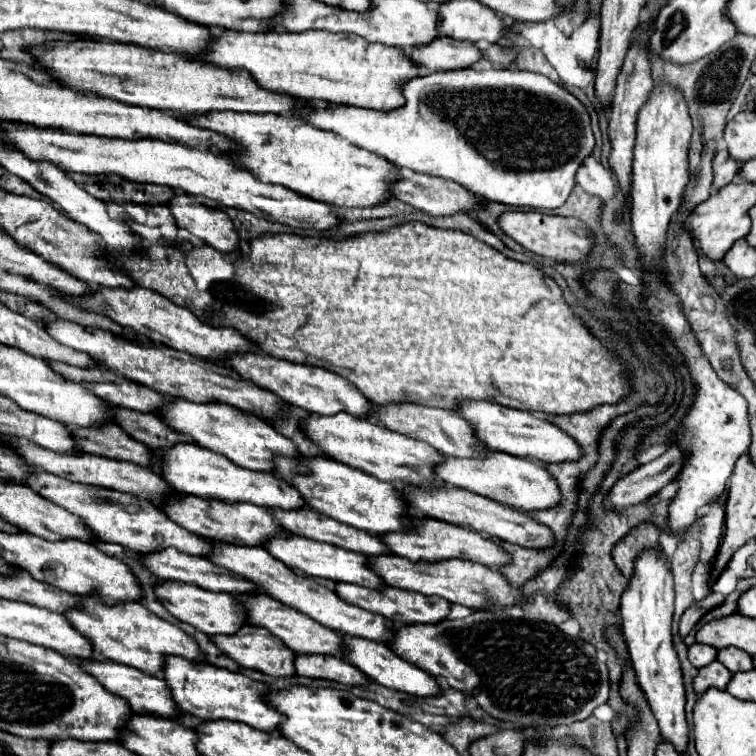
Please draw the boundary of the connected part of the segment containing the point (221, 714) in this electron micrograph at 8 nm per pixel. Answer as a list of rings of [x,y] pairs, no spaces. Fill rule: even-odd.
[[[168,656],[164,658],[162,678],[170,688],[170,696],[174,704],[180,710],[198,716],[202,720],[224,718],[224,720],[244,722],[262,732],[276,732],[282,720],[282,714],[272,710],[262,700],[262,694],[268,692],[268,686],[244,676],[242,672],[230,672],[226,668],[218,668],[208,662],[188,662],[180,656]]]

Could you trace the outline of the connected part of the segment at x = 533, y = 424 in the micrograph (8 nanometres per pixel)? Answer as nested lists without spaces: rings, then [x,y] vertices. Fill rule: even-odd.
[[[464,400],[458,404],[456,410],[460,416],[466,418],[466,422],[472,422],[476,430],[476,438],[480,438],[480,442],[484,442],[492,450],[500,450],[512,456],[532,456],[540,462],[578,460],[580,456],[576,440],[564,434],[562,430],[558,430],[544,416],[516,408],[506,408],[494,402],[476,402],[476,400]]]

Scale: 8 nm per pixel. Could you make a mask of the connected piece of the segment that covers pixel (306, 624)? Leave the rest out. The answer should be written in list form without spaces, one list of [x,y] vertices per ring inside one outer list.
[[[240,594],[238,596],[240,602],[244,602],[244,606],[248,606],[248,622],[254,626],[262,626],[266,628],[270,634],[274,634],[276,638],[280,638],[290,650],[298,652],[298,654],[340,654],[340,634],[318,624],[316,620],[308,618],[306,614],[266,596],[266,594]]]

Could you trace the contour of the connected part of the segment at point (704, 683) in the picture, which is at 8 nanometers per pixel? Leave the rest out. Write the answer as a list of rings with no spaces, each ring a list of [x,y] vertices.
[[[718,660],[710,662],[708,666],[698,668],[698,674],[694,678],[694,692],[700,696],[702,692],[706,692],[712,686],[724,690],[728,680],[730,680],[730,676],[732,676],[732,672],[728,672]]]

